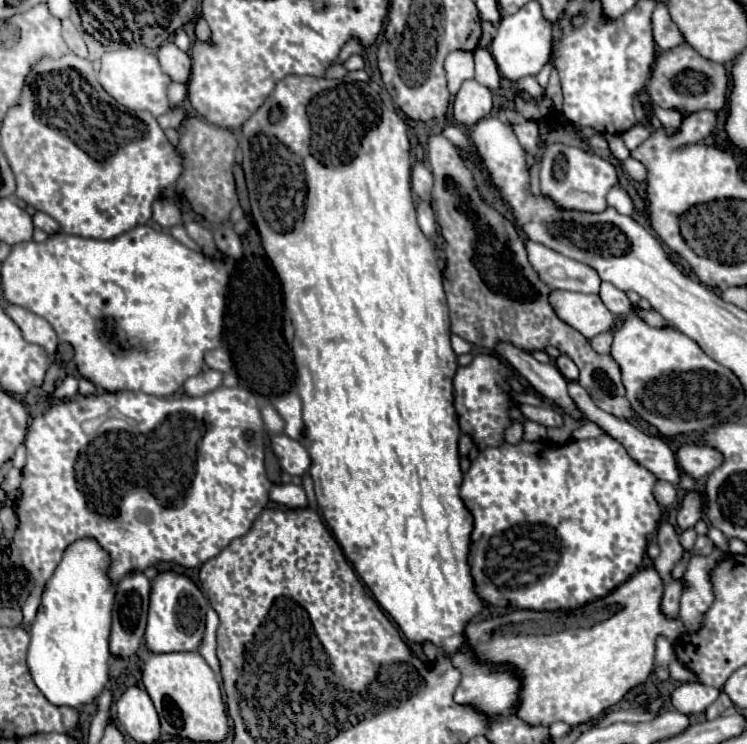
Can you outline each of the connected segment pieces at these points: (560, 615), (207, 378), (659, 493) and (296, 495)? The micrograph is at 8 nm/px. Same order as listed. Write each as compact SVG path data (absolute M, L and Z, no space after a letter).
M654 566L642 568L616 588L606 598L594 600L586 606L562 612L536 612L514 610L504 616L470 622L466 626L468 644L484 662L508 662L522 676L522 704L518 716L528 724L554 724L558 720L578 726L588 720L596 720L606 708L618 704L632 688L644 684L654 666L654 648L658 636L676 644L688 630L678 618L668 618L662 612L664 580Z
M204 370L198 376L192 376L184 382L184 392L188 396L204 396L204 394L216 390L220 384L222 384L222 372Z
M660 480L656 484L656 500L664 506L664 508L670 508L674 502L676 502L676 488L670 484L670 482L664 482Z
M280 484L280 486L272 486L270 490L270 498L274 502L286 504L288 508L296 508L296 506L306 506L306 494L302 486L294 486L294 484Z

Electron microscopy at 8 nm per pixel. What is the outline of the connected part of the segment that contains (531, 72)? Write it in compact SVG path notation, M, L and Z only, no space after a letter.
M528 2L512 16L502 16L498 34L490 44L490 54L494 56L498 70L510 82L518 82L524 76L536 76L550 58L552 48L552 28L542 18L542 10L536 2Z

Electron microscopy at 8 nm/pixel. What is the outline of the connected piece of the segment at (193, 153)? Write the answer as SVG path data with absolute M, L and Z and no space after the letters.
M190 116L184 120L184 132L178 144L178 150L184 154L184 174L176 182L176 190L192 204L196 214L212 224L224 224L230 218L232 208L238 206L232 174L232 166L236 164L236 148L236 132L214 126L200 116Z

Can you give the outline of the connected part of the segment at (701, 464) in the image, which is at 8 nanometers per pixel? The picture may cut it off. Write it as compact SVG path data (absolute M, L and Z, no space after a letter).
M684 444L676 452L678 468L688 474L694 480L700 480L708 476L716 466L720 466L722 456L718 450L710 446L698 446L698 444Z

